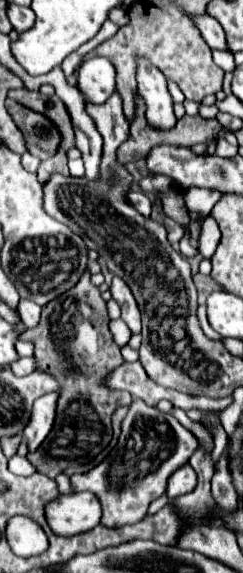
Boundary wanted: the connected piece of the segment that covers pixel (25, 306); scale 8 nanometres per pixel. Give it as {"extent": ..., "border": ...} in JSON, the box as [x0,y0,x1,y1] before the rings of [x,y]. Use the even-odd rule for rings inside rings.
{"extent":[18,298,42,330],"border":[[[22,298],[18,310],[20,310],[20,314],[22,314],[22,324],[26,326],[26,330],[28,330],[28,328],[34,328],[34,326],[38,324],[38,320],[40,320],[40,310],[42,310],[42,308],[40,308],[36,302]]]}

